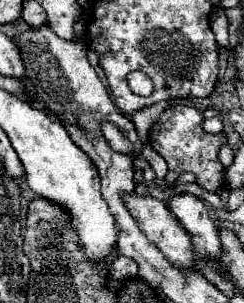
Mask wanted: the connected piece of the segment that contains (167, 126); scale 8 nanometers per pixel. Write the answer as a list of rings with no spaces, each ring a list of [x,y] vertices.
[[[178,105],[178,107],[168,107],[158,123],[150,129],[150,145],[154,147],[154,151],[158,155],[164,157],[164,161],[168,163],[168,173],[170,175],[180,175],[180,173],[194,173],[196,175],[196,183],[210,191],[216,193],[218,187],[222,185],[222,163],[218,159],[218,151],[220,147],[226,143],[226,135],[218,133],[218,135],[210,135],[202,129],[202,113],[194,107],[186,107],[186,105]]]

